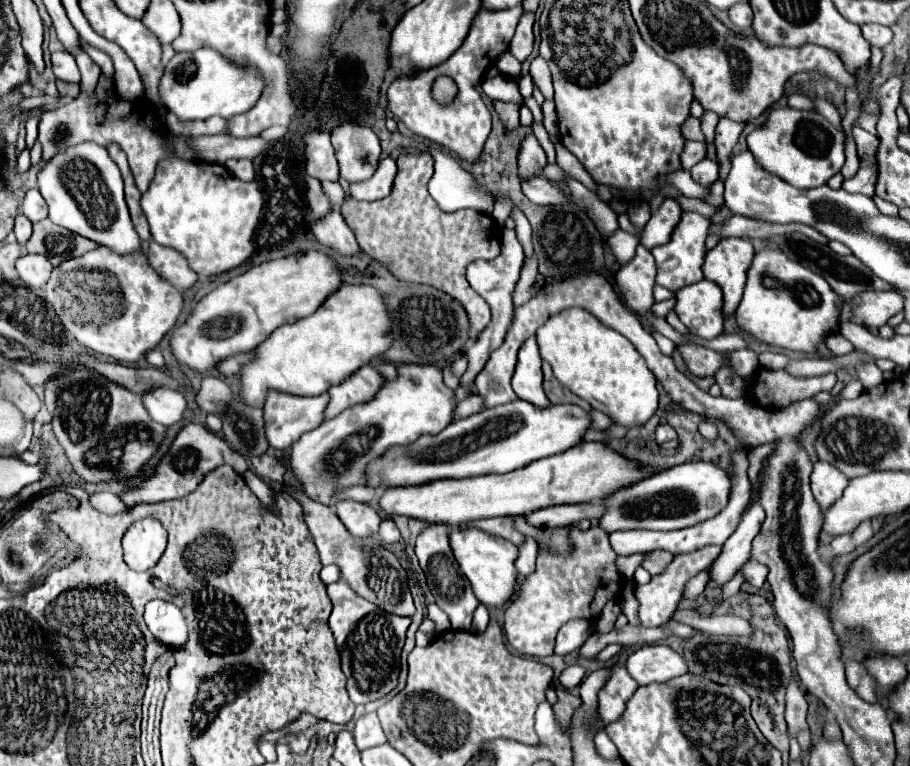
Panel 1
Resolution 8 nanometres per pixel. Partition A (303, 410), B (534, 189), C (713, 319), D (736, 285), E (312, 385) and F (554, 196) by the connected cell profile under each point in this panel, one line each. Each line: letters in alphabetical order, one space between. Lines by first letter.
A
B F
C
D
E

